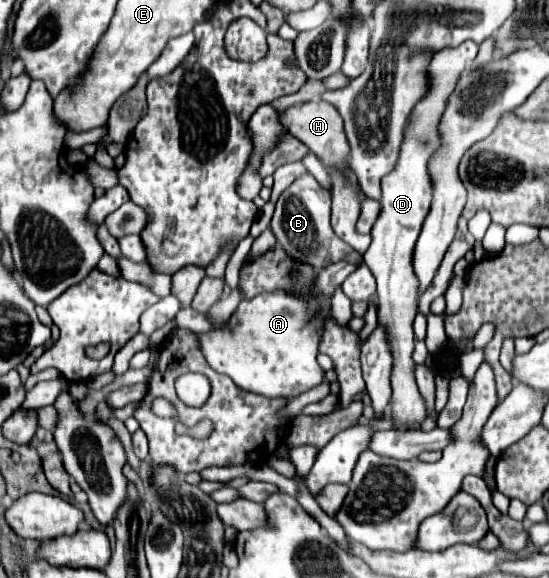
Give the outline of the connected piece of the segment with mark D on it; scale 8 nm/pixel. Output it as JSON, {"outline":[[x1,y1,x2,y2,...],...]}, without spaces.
{"outline":[[464,41,460,47,446,47,432,53,430,65,426,69,428,93,422,97,422,101,418,101,418,105,410,113,394,169,388,173,388,177,382,177,380,215,372,227,372,245,362,257,378,283,378,321,382,321,390,331,388,335,394,355,390,407,392,407,392,419,396,421,398,429,414,427,426,417,424,399,418,393,414,381,414,361,412,361,412,349,414,349,412,321,418,311,416,307,418,279,412,271,412,251,420,235,420,229,424,225,426,213,432,205,432,177,428,173,428,163,440,149,438,125,442,121,446,101,454,91,460,73,464,73,472,65,476,53,478,53,478,45,474,41]]}

